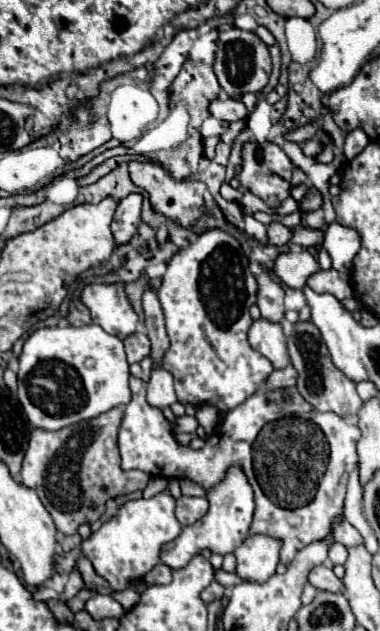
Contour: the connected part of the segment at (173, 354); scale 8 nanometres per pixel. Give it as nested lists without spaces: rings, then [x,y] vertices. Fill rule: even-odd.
[[[219,228],[205,230],[195,242],[179,248],[167,262],[167,272],[159,288],[159,300],[167,320],[167,334],[171,346],[163,356],[163,368],[175,378],[175,392],[181,404],[211,404],[221,412],[229,412],[255,394],[265,378],[273,372],[271,362],[253,350],[247,342],[247,328],[251,326],[249,308],[255,304],[257,284],[249,270],[249,260],[231,234]]]

